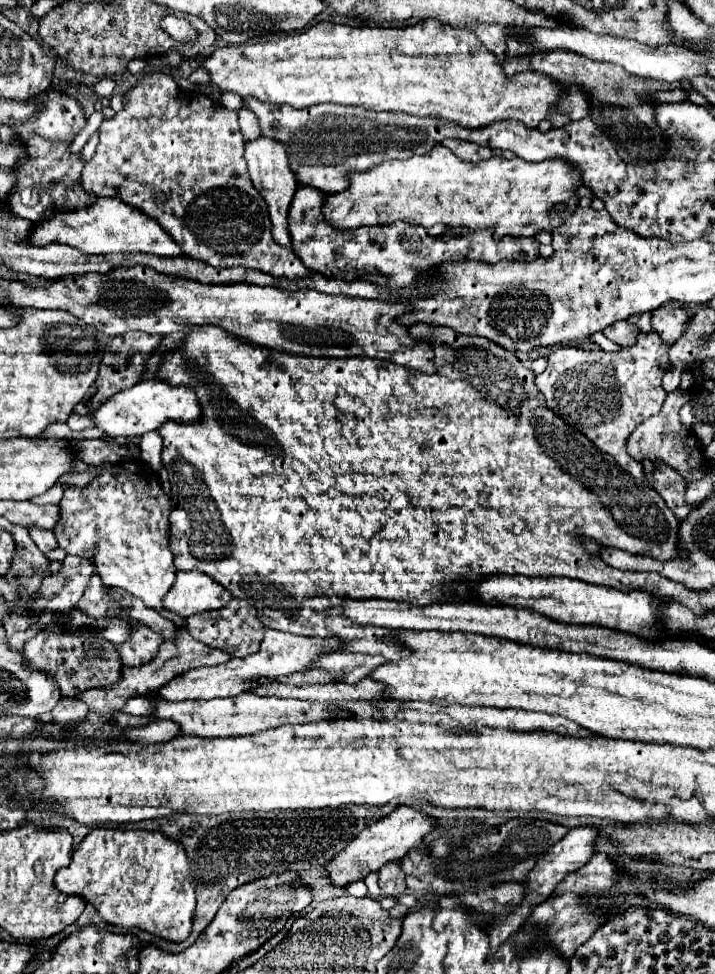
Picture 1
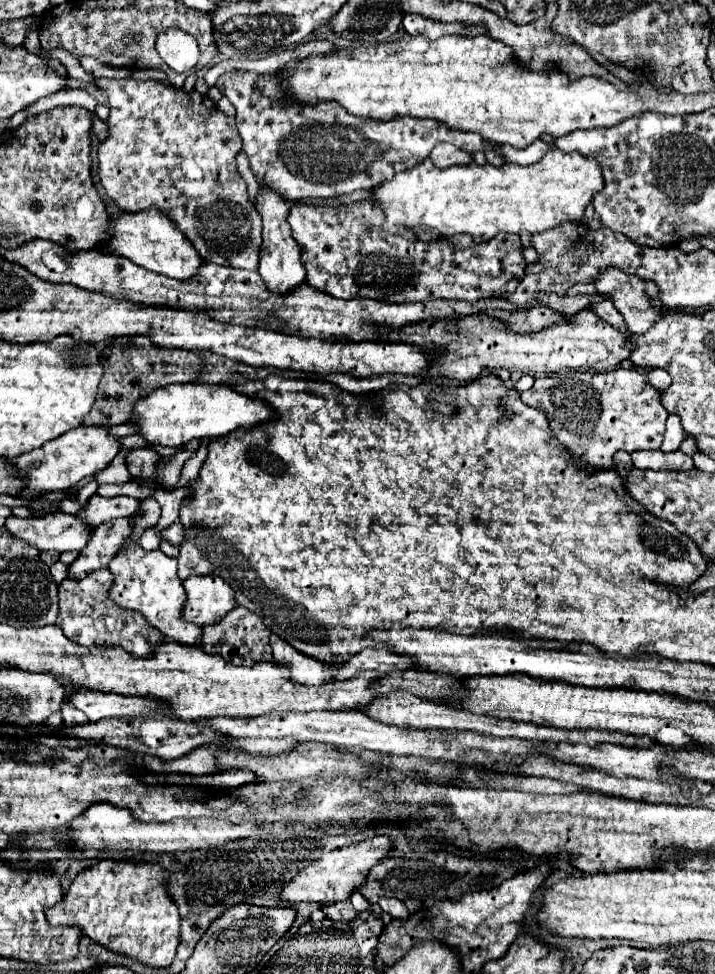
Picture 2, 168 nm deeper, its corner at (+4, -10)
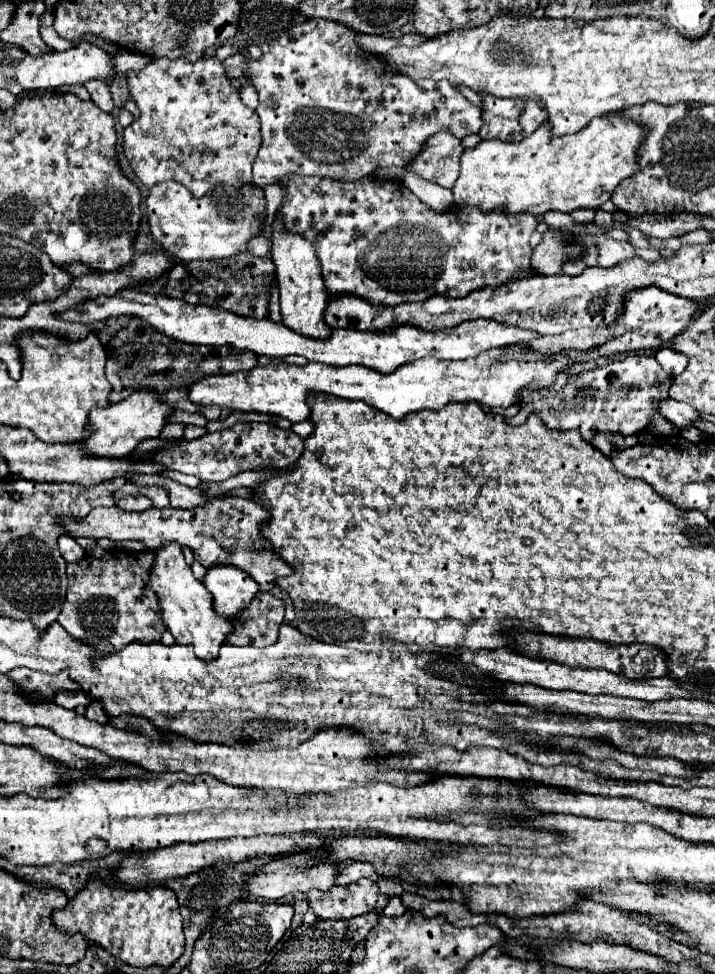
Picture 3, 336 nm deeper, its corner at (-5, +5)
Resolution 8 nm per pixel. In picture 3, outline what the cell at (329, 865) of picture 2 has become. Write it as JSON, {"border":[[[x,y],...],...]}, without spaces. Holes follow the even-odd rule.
{"border":[[[282,857],[282,859],[276,859],[268,865],[264,865],[260,871],[252,873],[248,879],[246,879],[246,891],[252,895],[252,897],[266,897],[266,899],[282,899],[290,893],[306,893],[310,889],[330,889],[334,885],[334,879],[336,875],[340,873],[340,867],[326,861],[326,863],[318,863],[318,865],[308,865],[312,857]]]}

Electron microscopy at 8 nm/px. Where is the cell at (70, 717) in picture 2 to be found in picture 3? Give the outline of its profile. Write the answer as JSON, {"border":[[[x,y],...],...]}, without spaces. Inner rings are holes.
{"border":[[[92,701],[88,707],[86,707],[86,717],[88,719],[94,719],[98,723],[108,723],[110,717],[104,713],[104,707],[98,703],[98,701]]]}

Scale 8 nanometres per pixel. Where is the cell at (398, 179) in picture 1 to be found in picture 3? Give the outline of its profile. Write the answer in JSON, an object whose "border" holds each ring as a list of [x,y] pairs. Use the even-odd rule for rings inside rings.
{"border":[[[610,113],[596,117],[586,129],[574,135],[556,137],[552,133],[552,125],[542,123],[532,135],[524,137],[518,143],[500,141],[500,139],[486,139],[480,141],[474,149],[466,149],[460,159],[460,177],[452,189],[454,201],[458,205],[474,205],[484,211],[496,209],[500,205],[508,207],[508,213],[532,213],[544,215],[546,211],[560,211],[572,213],[580,207],[598,209],[604,201],[610,199],[612,191],[628,177],[640,171],[636,161],[638,149],[644,141],[644,125],[636,121],[628,121],[620,117],[620,113]]]}

